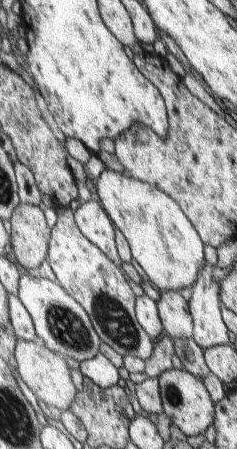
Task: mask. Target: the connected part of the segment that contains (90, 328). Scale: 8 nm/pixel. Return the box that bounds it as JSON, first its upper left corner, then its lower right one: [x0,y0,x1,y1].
[19,275,102,363]

